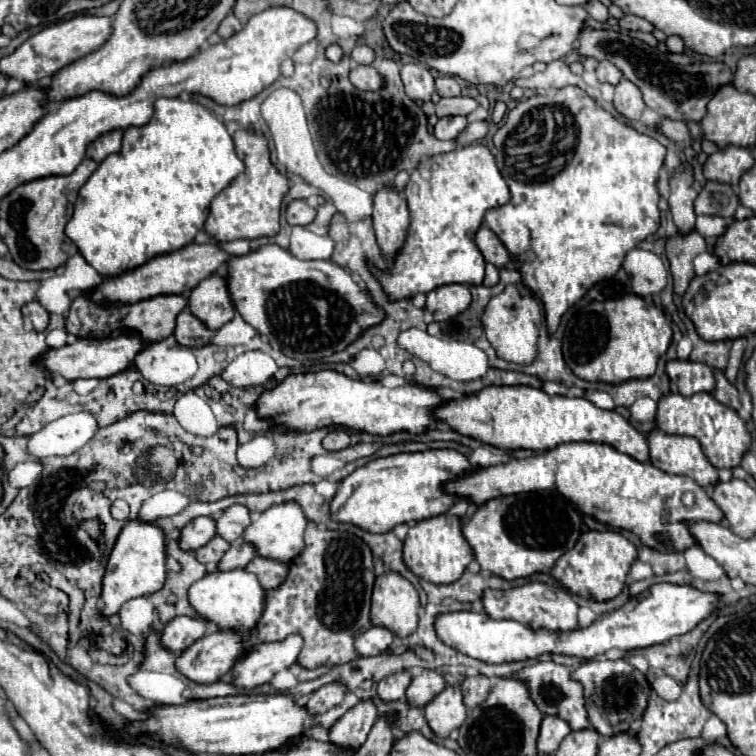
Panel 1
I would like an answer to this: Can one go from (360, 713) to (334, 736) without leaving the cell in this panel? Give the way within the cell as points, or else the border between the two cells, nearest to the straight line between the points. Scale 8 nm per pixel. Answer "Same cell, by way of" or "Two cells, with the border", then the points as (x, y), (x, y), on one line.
Same cell, by way of (346, 721)

